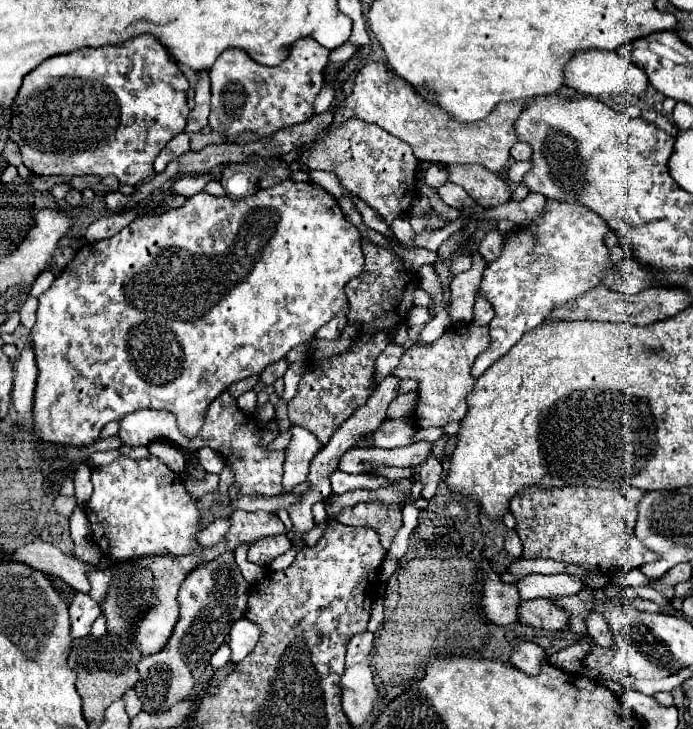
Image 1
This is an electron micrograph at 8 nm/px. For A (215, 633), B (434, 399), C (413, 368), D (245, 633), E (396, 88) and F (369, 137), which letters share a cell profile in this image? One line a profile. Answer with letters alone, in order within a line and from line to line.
A
B C
D
E
F

